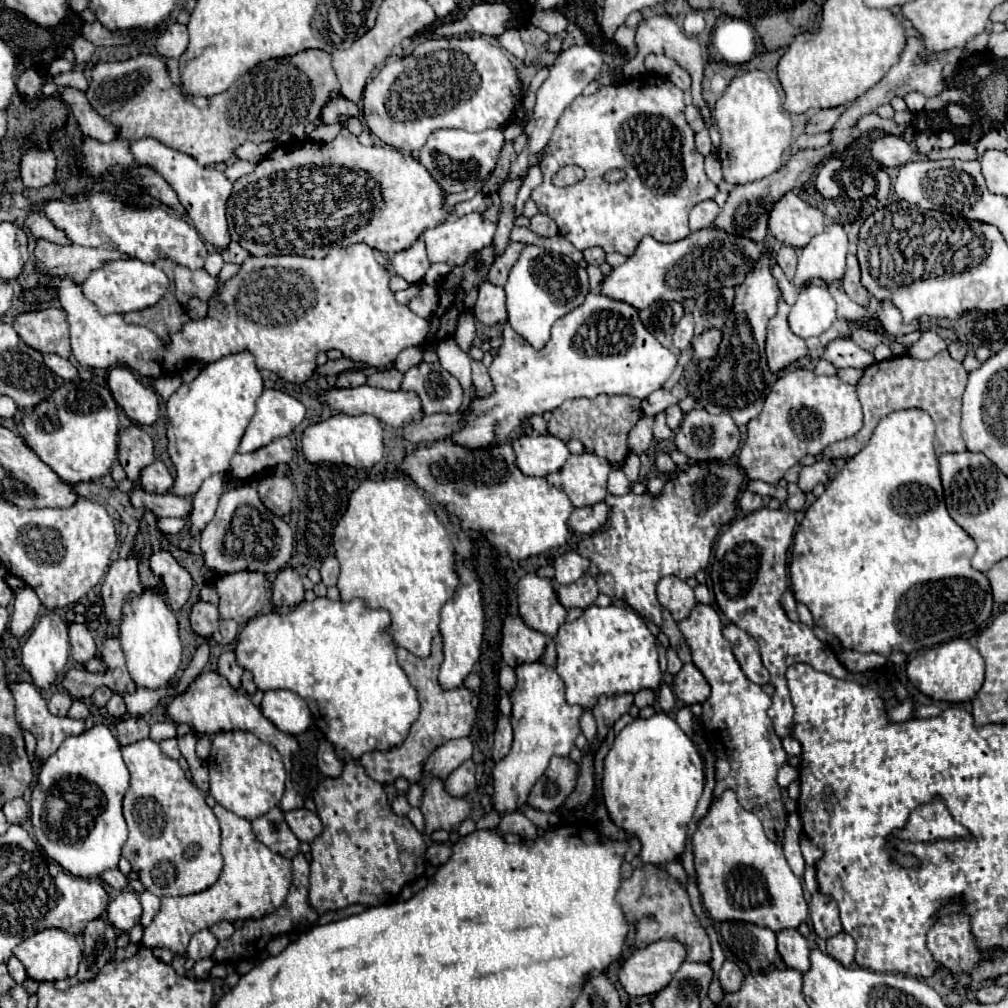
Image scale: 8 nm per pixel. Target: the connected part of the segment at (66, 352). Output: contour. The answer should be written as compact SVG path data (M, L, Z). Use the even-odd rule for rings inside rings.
M48 307L42 311L20 313L14 319L14 329L32 349L70 357L70 331L64 309Z

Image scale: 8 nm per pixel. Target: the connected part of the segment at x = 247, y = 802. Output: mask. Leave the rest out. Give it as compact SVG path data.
M222 731L212 735L212 751L208 757L210 769L210 795L224 809L236 813L242 819L254 821L280 805L284 795L286 769L282 755L276 747L260 741L250 731Z

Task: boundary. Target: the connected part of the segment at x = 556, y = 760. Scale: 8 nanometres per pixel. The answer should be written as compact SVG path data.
M552 757L546 773L532 787L528 805L546 813L556 811L564 803L564 799L572 793L576 773L578 765L570 757Z

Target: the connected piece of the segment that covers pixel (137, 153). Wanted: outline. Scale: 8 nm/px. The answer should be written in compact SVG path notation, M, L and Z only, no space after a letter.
M152 137L136 139L130 145L130 151L132 151L138 165L150 167L156 173L160 173L166 179L166 183L178 193L180 203L186 207L198 233L208 243L212 243L218 249L224 249L230 243L230 233L226 227L226 201L232 193L232 181L226 177L224 171L218 171L214 167L202 167L190 155L176 151L176 149L170 149Z

